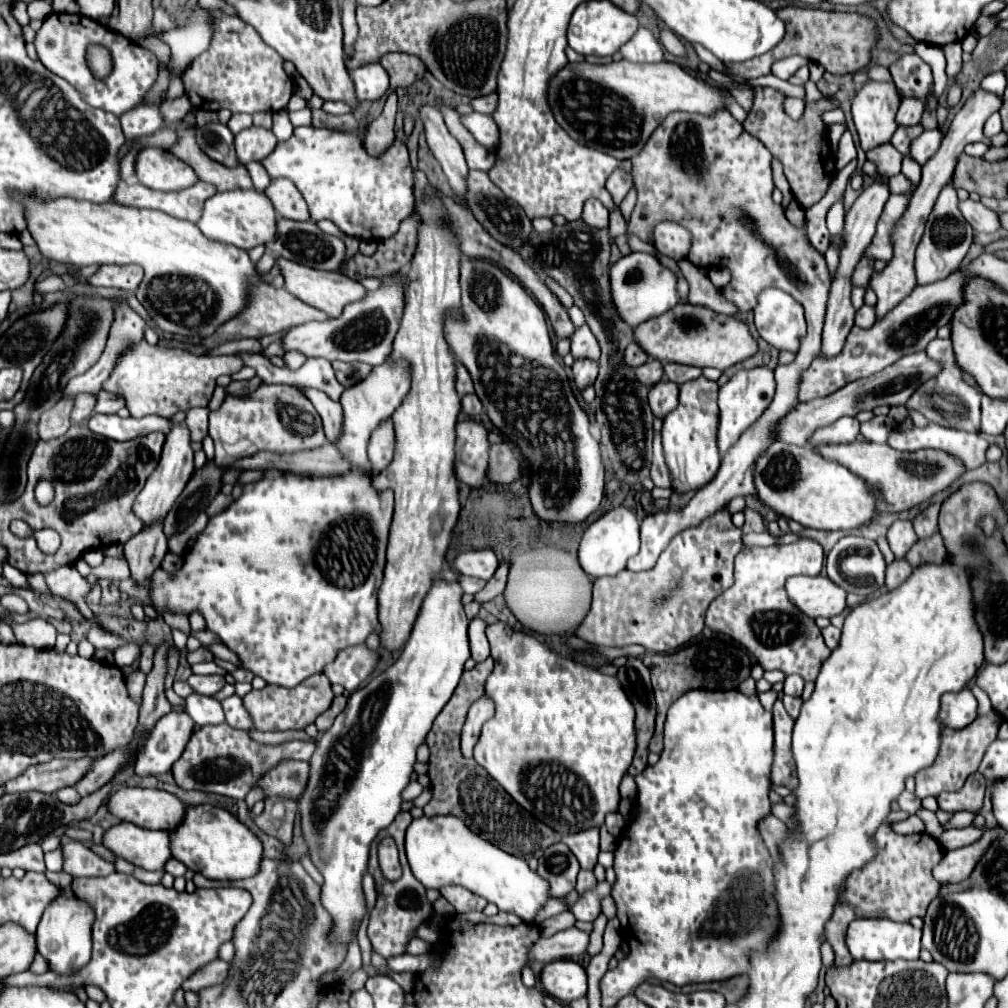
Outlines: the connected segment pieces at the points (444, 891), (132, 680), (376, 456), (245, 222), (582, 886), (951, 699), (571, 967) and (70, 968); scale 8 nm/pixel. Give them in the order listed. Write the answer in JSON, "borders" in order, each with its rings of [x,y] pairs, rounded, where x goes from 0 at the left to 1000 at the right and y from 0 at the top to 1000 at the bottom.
{"borders":[[[[442,878],[437,882],[437,888],[454,904],[454,906],[464,906],[464,904],[478,904],[482,900],[482,892],[476,888],[470,888],[468,884],[456,880],[456,878]]],[[[135,664],[133,668],[127,670],[125,680],[127,680],[129,689],[131,689],[135,695],[139,695],[139,693],[141,693],[141,684],[143,684],[143,680],[145,680],[145,668],[141,668],[139,664]]],[[[381,418],[367,436],[365,441],[365,455],[369,459],[369,465],[373,469],[381,467],[381,463],[385,463],[385,459],[389,457],[391,451],[391,426],[389,426],[389,418]]],[[[222,189],[222,191],[214,191],[212,195],[204,197],[200,213],[194,221],[198,225],[198,229],[210,237],[210,239],[218,239],[218,241],[226,241],[232,243],[236,247],[250,247],[254,243],[262,243],[266,239],[272,237],[274,231],[274,209],[268,201],[268,197],[262,191],[256,189]]],[[[575,864],[573,866],[573,876],[571,876],[571,884],[573,886],[579,886],[579,884],[583,884],[583,882],[587,882],[591,878],[591,870],[589,870],[589,866],[587,864]]],[[[954,684],[950,688],[938,688],[935,689],[935,703],[933,703],[933,715],[937,721],[954,723],[962,719],[970,711],[970,695],[962,688],[962,684]]],[[[560,951],[540,957],[536,973],[540,981],[558,995],[565,995],[581,987],[581,963],[575,955]]],[[[60,888],[56,894],[50,896],[50,900],[44,904],[38,924],[36,924],[36,941],[48,953],[50,963],[54,963],[58,967],[71,967],[89,955],[91,916],[93,916],[93,906],[91,906],[89,898],[81,896],[75,890],[65,892],[63,888]]]]}

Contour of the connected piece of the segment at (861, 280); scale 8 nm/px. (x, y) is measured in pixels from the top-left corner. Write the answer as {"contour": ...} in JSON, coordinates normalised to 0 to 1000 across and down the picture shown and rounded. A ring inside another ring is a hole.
{"contour":[[[853,257],[853,261],[849,263],[849,267],[847,267],[845,275],[843,275],[845,283],[851,283],[851,285],[861,287],[861,279],[863,279],[863,275],[865,275],[865,271],[867,271],[865,263],[867,263],[867,259],[863,259],[863,257],[861,257],[861,259],[859,259],[859,257]]]}

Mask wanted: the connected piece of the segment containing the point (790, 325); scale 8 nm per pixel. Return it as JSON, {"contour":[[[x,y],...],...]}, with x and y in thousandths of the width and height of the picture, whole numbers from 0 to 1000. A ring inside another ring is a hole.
{"contour":[[[758,287],[752,293],[752,303],[748,307],[748,320],[758,338],[762,338],[770,346],[782,346],[786,350],[794,344],[794,334],[800,330],[800,318],[798,318],[798,305],[780,289],[772,287]]]}

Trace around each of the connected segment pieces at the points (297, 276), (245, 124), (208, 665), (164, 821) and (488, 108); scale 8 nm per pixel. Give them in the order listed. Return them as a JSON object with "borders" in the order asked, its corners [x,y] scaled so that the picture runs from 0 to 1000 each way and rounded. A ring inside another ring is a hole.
{"borders":[[[[276,257],[274,259],[280,267],[280,273],[282,273],[282,279],[284,279],[284,287],[300,297],[302,301],[325,311],[327,314],[337,314],[339,313],[339,307],[345,303],[345,301],[353,301],[357,297],[361,297],[363,293],[363,287],[351,279],[351,277],[345,277],[343,273],[339,271],[333,271],[333,269],[317,269],[317,267],[310,267],[310,265],[304,265],[304,263],[298,263],[298,261],[290,261],[286,257]]],[[[232,114],[228,120],[226,120],[226,126],[228,126],[228,130],[234,134],[234,132],[238,132],[238,130],[242,130],[242,128],[246,128],[250,124],[250,114]]],[[[212,656],[192,659],[189,661],[189,665],[192,669],[196,670],[216,669],[223,671],[225,668],[222,664],[215,661]]],[[[121,781],[107,791],[109,805],[121,814],[143,822],[173,824],[183,809],[185,799],[171,787],[159,783],[129,783]]],[[[484,92],[484,94],[480,94],[480,96],[472,96],[472,98],[466,98],[466,104],[470,106],[470,110],[486,114],[486,112],[492,108],[492,100],[494,100],[492,92]]]]}

